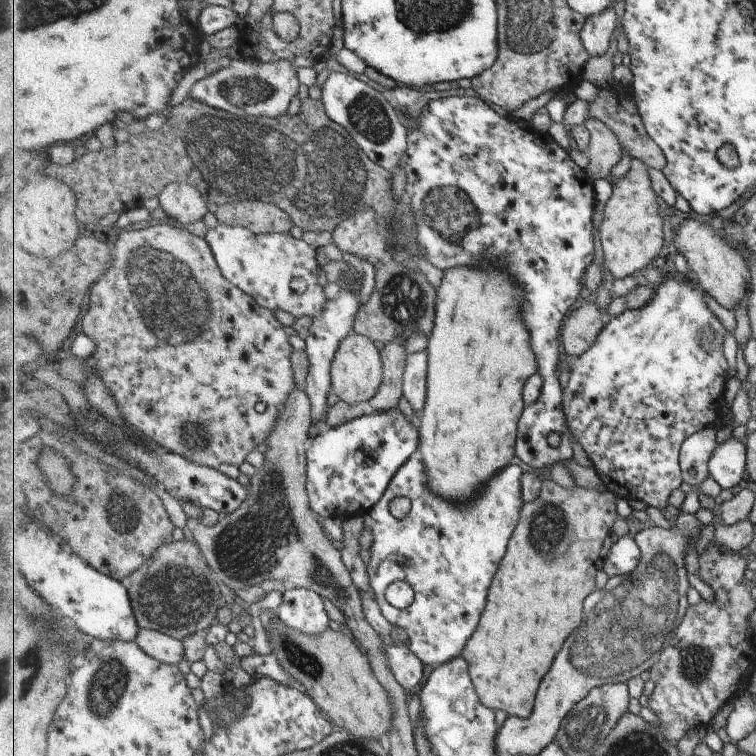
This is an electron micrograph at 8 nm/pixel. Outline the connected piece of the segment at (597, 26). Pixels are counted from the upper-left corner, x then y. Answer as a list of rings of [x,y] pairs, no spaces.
[[[613,7],[586,20],[582,41],[590,57],[601,56],[609,50],[612,38],[618,29],[617,12]]]

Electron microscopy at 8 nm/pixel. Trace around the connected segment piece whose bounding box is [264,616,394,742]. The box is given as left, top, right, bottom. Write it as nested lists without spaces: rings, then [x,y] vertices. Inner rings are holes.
[[[276,616],[264,631],[280,666],[306,688],[305,692],[314,698],[331,722],[359,738],[387,742],[390,730],[394,729],[393,703],[367,654],[347,629],[338,631],[327,627],[319,634],[308,635]]]

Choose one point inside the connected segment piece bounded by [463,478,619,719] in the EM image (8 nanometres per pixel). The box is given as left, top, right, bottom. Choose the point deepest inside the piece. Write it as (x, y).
(537, 598)

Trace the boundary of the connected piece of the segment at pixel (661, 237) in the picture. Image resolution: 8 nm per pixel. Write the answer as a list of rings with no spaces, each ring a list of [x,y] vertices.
[[[633,158],[630,169],[626,175],[614,183],[614,191],[611,200],[605,204],[603,222],[600,226],[600,242],[603,250],[603,264],[615,278],[625,276],[639,276],[647,264],[651,265],[653,258],[663,250],[665,246],[665,227],[661,218],[664,204],[655,192],[654,183],[651,180],[651,168],[645,161]]]

